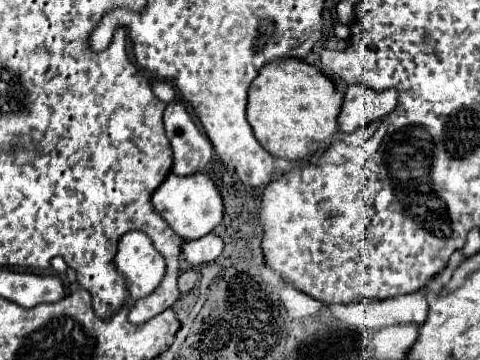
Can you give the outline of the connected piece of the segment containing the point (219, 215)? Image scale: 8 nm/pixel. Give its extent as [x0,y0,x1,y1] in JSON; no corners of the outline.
[151,172,223,240]

